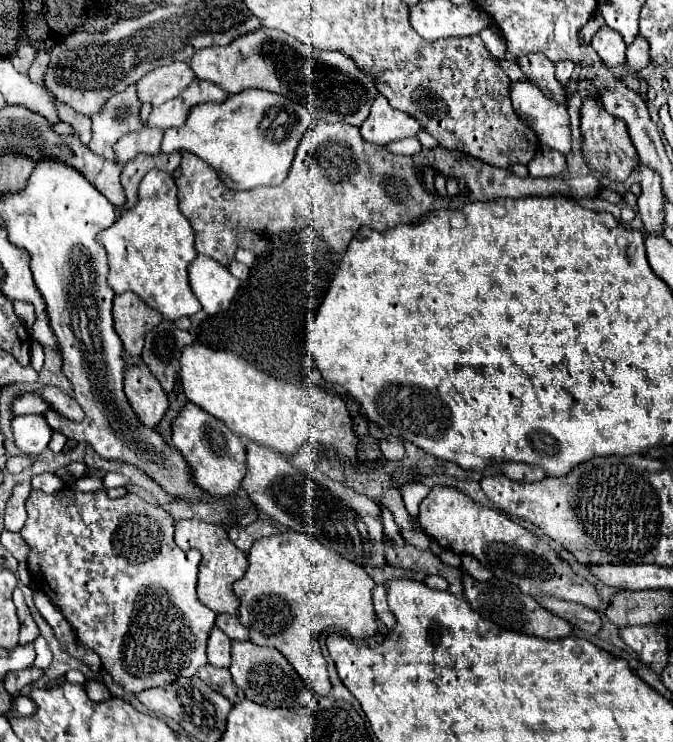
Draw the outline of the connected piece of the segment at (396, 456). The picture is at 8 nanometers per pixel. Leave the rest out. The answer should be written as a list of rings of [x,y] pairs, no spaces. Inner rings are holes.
[[[388,437],[380,443],[380,449],[382,449],[382,455],[384,459],[388,461],[402,461],[406,457],[406,451],[404,451],[404,445],[398,437]]]

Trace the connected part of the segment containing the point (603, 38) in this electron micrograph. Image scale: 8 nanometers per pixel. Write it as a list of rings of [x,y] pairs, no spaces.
[[[602,27],[594,37],[592,37],[592,47],[596,53],[602,57],[602,61],[612,69],[618,65],[624,65],[624,49],[626,43],[620,33],[612,31],[610,27]]]

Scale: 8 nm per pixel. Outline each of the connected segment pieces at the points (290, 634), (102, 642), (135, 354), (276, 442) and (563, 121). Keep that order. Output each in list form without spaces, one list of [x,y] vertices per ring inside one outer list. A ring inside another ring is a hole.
[[[286,531],[274,537],[258,539],[248,553],[248,571],[242,579],[234,583],[234,593],[240,597],[238,619],[250,631],[250,641],[256,645],[268,645],[278,649],[288,663],[306,679],[316,695],[330,695],[332,685],[326,671],[326,661],[320,653],[316,631],[326,625],[340,625],[354,639],[364,639],[376,633],[376,615],[372,607],[372,587],[374,581],[364,567],[352,563],[346,557],[340,557],[334,551],[328,551],[316,539],[302,533]]]
[[[60,489],[52,495],[42,493],[42,491],[32,491],[30,497],[26,499],[26,513],[28,519],[24,523],[24,527],[20,529],[20,537],[28,543],[30,547],[30,555],[28,555],[28,571],[30,571],[30,579],[32,583],[44,591],[48,595],[48,599],[64,613],[64,617],[68,619],[68,623],[74,627],[78,641],[88,645],[90,649],[94,649],[100,655],[102,667],[112,675],[112,679],[122,685],[126,691],[130,693],[140,693],[144,689],[150,687],[164,687],[172,681],[176,681],[178,677],[192,677],[196,675],[196,671],[206,665],[206,641],[208,635],[214,627],[214,611],[210,611],[208,607],[204,607],[198,597],[196,597],[196,579],[198,579],[198,563],[202,559],[200,551],[180,551],[174,543],[174,519],[168,511],[164,511],[158,505],[150,505],[144,499],[140,499],[134,493],[128,493],[126,497],[120,499],[110,499],[106,495],[106,491],[96,491],[96,493],[82,493],[76,489]]]
[[[134,293],[114,295],[112,317],[114,317],[114,329],[122,339],[124,351],[132,359],[140,357],[140,351],[144,347],[144,335],[152,327],[156,327],[156,323],[162,321],[160,313],[140,303],[140,299]]]
[[[200,343],[182,351],[180,381],[188,401],[224,421],[238,437],[252,439],[278,453],[296,453],[304,441],[316,439],[346,457],[356,457],[356,435],[344,401],[320,387],[296,387],[274,379],[232,351],[214,351]]]
[[[516,81],[510,85],[510,91],[516,113],[536,131],[540,143],[568,155],[572,147],[572,131],[566,105],[548,99],[530,81]]]

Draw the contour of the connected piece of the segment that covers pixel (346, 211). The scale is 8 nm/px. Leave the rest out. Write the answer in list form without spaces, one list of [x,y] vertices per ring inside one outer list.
[[[314,121],[298,145],[292,169],[280,187],[254,187],[246,191],[230,191],[218,179],[216,171],[202,163],[196,155],[182,151],[180,177],[176,179],[178,201],[182,215],[190,221],[196,235],[196,251],[200,255],[212,257],[220,265],[228,267],[234,259],[238,241],[234,237],[236,227],[244,227],[256,233],[282,233],[312,227],[318,237],[322,237],[328,247],[336,253],[344,253],[350,239],[360,227],[370,227],[376,231],[394,229],[400,223],[416,223],[424,213],[436,209],[462,209],[470,201],[494,199],[494,197],[528,197],[528,195],[572,195],[572,197],[598,197],[600,181],[594,175],[582,179],[532,179],[516,177],[508,169],[492,167],[482,159],[468,157],[460,151],[448,151],[444,147],[422,149],[418,155],[394,155],[386,147],[376,147],[362,139],[360,129],[344,123],[324,123]]]

